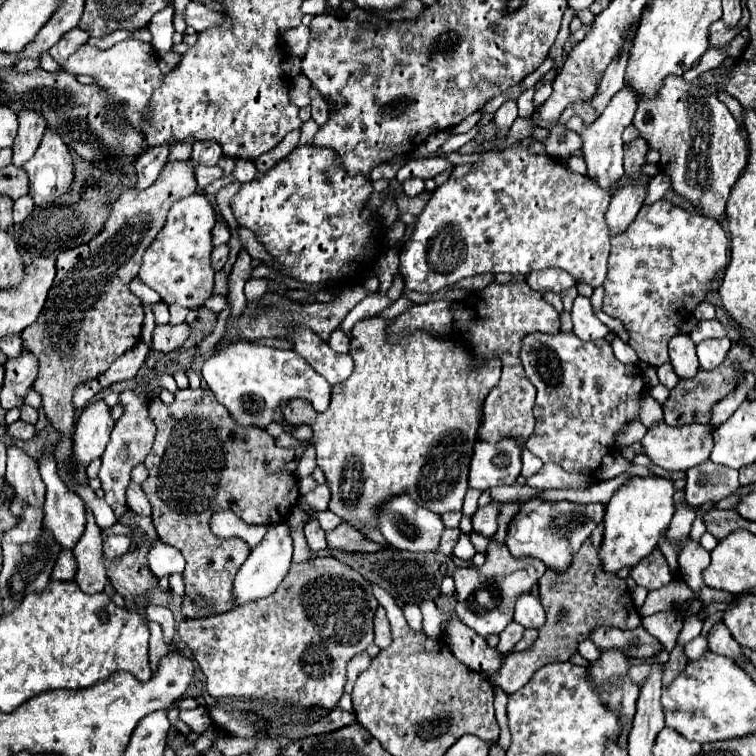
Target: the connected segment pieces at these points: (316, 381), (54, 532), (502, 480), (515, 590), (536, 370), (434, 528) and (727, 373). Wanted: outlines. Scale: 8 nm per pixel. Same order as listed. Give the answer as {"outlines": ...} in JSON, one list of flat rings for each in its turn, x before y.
{"outlines":[[[245,340,235,342,205,360,203,378,217,402,225,406,243,428,255,426,265,430,273,422,275,410,295,398,311,402,315,412,325,412,331,396,331,384,325,382,325,378,321,378,297,352,259,346]],[[41,458,39,472,47,486,43,526,61,548,71,550,85,532,85,504,63,486,53,458]],[[505,440,495,444,477,442,475,454,471,458,469,488,489,490,495,486,515,484,521,474,521,448,517,440]],[[491,540,487,548,487,562,481,568,457,568,453,574,457,594,455,614,481,638,497,636,513,622,513,608,517,598,531,592,531,588,539,584,539,578,545,574,545,570,545,564,537,562,535,558,517,560,509,554,509,550,505,550,505,544]],[[573,332,549,334,529,334,521,348,521,360,527,378,537,388,535,400,535,432,527,442,527,448,539,456,543,462,557,462,565,472,579,472,591,476,601,466,605,454,615,452,617,434,629,424,639,420,641,394,645,390,645,380,639,366,621,364,609,346,609,342,581,342]],[[397,496,391,498,381,506,381,512,377,512,377,524,381,534,399,550,409,552,437,552,441,534,445,530,443,520,439,514,417,506,409,496]],[[729,360,723,362,721,368,713,372,697,372,693,380,679,380,679,384,671,390,667,402,663,404,665,422,669,426,683,426,683,424,707,424,711,416,711,406,719,402,723,396,727,396,735,388,735,370,729,366]]]}

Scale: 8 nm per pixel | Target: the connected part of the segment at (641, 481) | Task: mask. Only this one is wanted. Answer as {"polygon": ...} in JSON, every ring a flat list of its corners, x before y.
{"polygon":[[631,478,607,504,607,512,603,518,603,542,599,548,603,570,609,574,617,574,621,568,637,566,645,556,649,556,667,530,675,506,673,506,675,488,667,478]]}

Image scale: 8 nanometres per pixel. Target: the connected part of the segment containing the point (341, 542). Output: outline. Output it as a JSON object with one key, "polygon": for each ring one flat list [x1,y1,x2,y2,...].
{"polygon":[[339,524,335,530,325,532,327,546,341,552,373,552,381,550,379,544,367,540,359,530,355,530,349,524]]}

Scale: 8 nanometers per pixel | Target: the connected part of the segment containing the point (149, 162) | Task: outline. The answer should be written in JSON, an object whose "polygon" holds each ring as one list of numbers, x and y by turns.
{"polygon":[[173,140,161,144,161,146,151,146,147,148,147,152,143,152,137,160,135,160,135,170,137,170,137,190,145,190,149,188,155,178,161,174,163,166,167,164,167,156,169,156,169,148,171,148]]}

